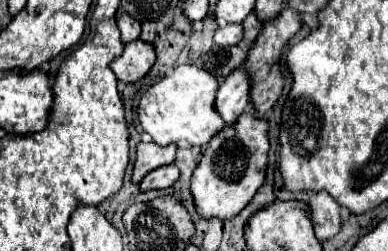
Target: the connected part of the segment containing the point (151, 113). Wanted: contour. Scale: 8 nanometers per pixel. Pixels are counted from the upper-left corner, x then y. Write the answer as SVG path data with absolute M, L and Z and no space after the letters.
M176 66L142 94L138 104L138 120L142 130L148 132L160 146L168 146L172 142L176 144L180 140L186 140L190 146L208 144L212 136L224 126L214 108L218 86L220 84L216 76L198 66Z

